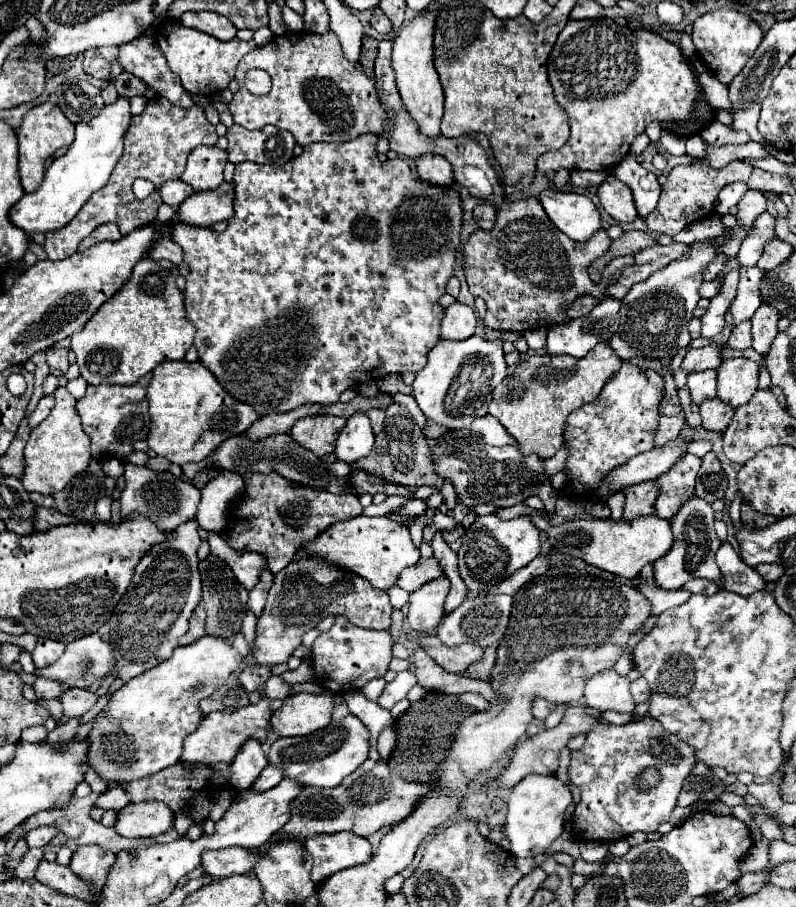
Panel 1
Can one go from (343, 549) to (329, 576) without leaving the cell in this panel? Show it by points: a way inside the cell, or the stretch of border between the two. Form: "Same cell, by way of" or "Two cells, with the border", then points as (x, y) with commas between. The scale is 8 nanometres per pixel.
Two cells, with the border (301, 554), (313, 559), (321, 558), (321, 561), (324, 561), (327, 565), (356, 573), (369, 581), (373, 587), (387, 592)

